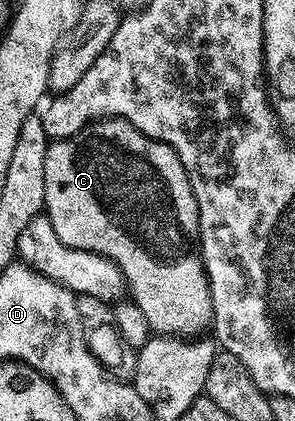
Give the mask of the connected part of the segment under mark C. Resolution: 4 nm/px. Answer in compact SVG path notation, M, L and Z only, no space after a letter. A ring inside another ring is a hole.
M99 119L81 129L76 135L51 140L46 158L44 159L44 216L52 223L52 231L60 235L60 243L68 247L76 247L80 251L92 251L96 255L104 255L116 263L122 273L125 288L128 290L129 300L144 313L144 318L155 334L174 337L177 339L194 339L211 328L214 320L212 295L210 284L206 278L206 268L202 262L200 252L200 238L198 236L198 204L196 195L190 186L190 176L184 171L176 151L162 141L154 141L144 135L135 125L130 125L121 119Z

